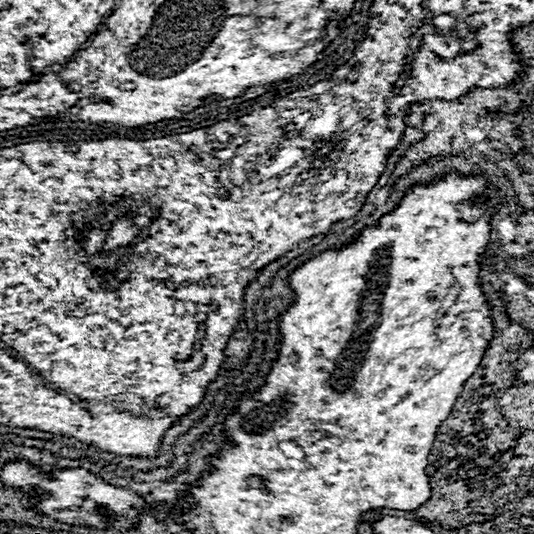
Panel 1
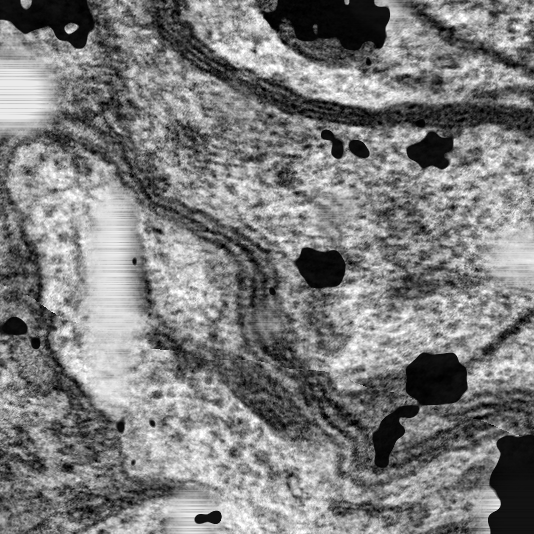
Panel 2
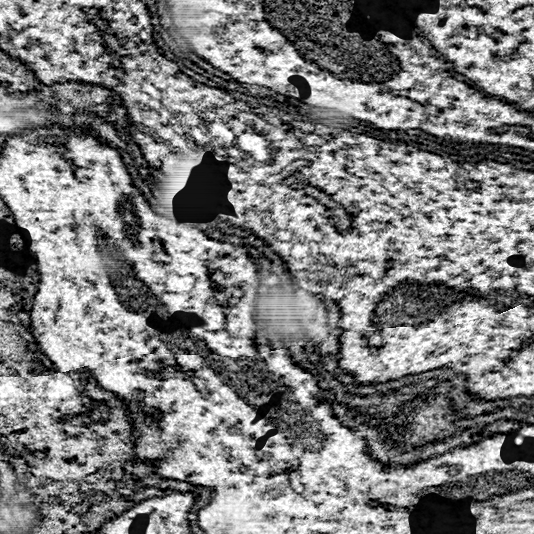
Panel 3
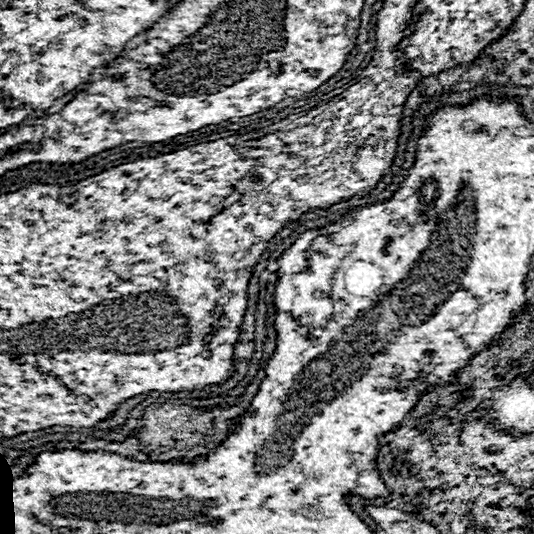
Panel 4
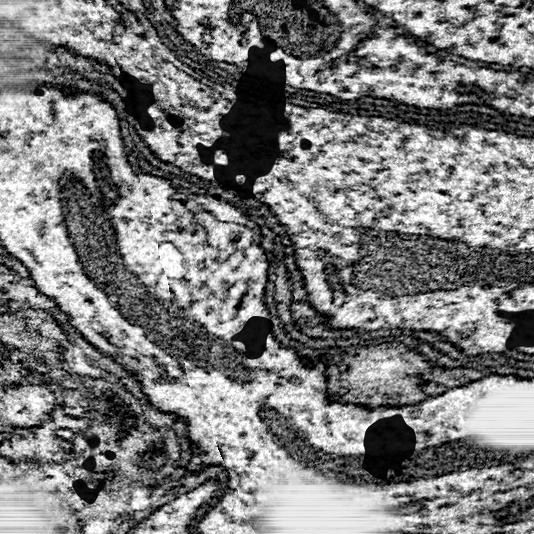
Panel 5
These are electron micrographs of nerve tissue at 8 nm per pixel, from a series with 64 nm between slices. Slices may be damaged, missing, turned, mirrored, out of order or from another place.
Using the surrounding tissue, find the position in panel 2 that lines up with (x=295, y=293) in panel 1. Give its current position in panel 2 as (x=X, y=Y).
(x=208, y=269)

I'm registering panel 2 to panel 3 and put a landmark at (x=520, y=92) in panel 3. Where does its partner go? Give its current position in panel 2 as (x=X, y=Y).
(x=523, y=54)

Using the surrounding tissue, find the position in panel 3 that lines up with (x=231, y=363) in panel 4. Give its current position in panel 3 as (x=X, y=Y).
(x=354, y=351)

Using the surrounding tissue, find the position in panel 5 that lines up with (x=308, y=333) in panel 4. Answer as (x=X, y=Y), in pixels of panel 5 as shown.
(x=221, y=312)

